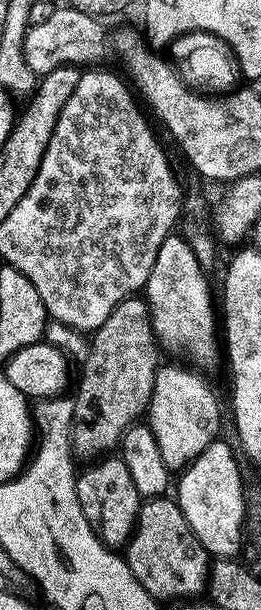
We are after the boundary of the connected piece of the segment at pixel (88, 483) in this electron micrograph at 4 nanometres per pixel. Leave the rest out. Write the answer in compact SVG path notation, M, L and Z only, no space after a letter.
M106 456L87 466L90 467L83 474L81 471L74 480L80 508L104 545L111 548L125 547L134 532L134 523L138 521L140 505L138 489L136 484L132 484L132 472L128 472L128 464L124 464L120 456Z

